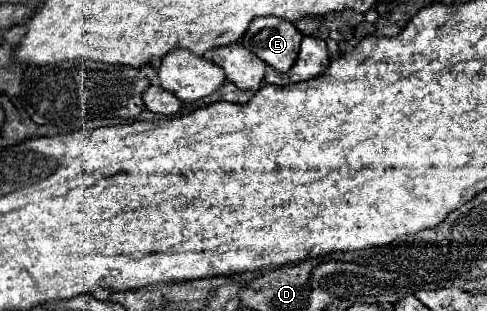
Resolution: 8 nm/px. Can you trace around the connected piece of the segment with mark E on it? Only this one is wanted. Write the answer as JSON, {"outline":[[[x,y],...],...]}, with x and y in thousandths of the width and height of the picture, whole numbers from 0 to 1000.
{"outline":[[[526,55],[493,138],[546,209],[587,235],[616,170],[620,119],[608,80],[575,55]]]}

